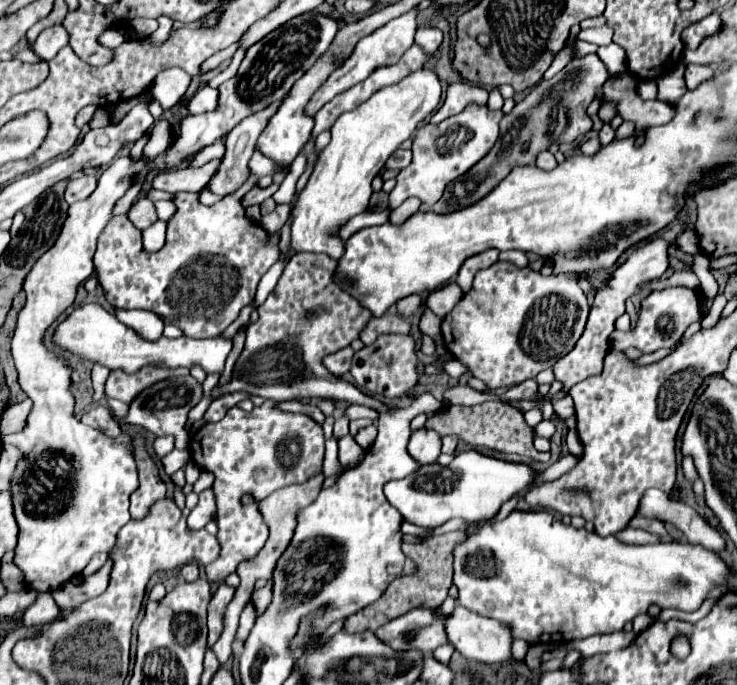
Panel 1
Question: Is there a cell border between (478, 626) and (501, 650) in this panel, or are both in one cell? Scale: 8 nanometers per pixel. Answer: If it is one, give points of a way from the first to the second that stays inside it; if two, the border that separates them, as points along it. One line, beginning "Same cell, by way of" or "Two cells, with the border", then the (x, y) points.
Same cell, by way of (485, 640)

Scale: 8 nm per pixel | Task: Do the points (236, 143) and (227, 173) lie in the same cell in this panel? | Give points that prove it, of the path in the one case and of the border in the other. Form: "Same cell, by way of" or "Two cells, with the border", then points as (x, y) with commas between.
Same cell, by way of (237, 161)

